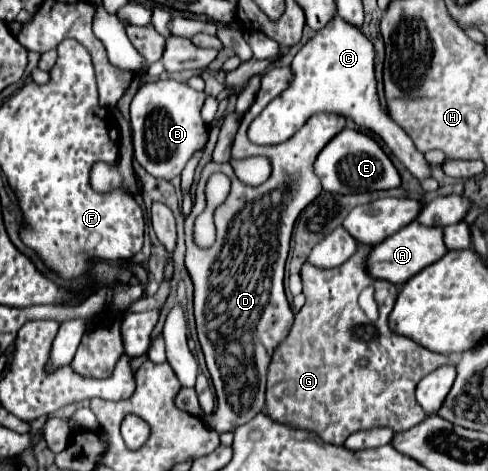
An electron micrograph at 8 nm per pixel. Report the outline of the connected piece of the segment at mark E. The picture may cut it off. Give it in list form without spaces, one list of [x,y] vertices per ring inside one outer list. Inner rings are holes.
[[[347,127],[323,147],[323,151],[315,161],[315,173],[321,179],[325,191],[335,191],[343,195],[383,191],[383,189],[393,189],[401,185],[399,171],[395,169],[387,153],[381,149],[381,145],[371,135],[359,129],[347,129]]]

